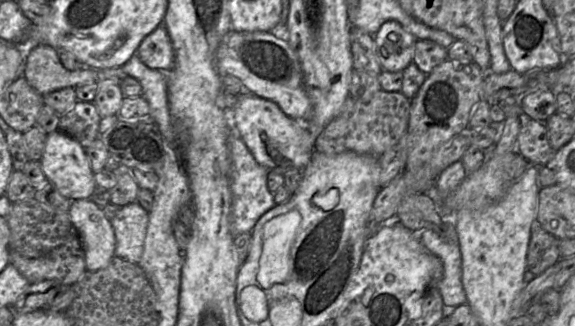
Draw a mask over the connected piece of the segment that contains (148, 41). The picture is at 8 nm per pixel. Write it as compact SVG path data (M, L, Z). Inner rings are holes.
M161 25L147 35L136 54L149 68L170 72L174 66L174 50L166 28Z

